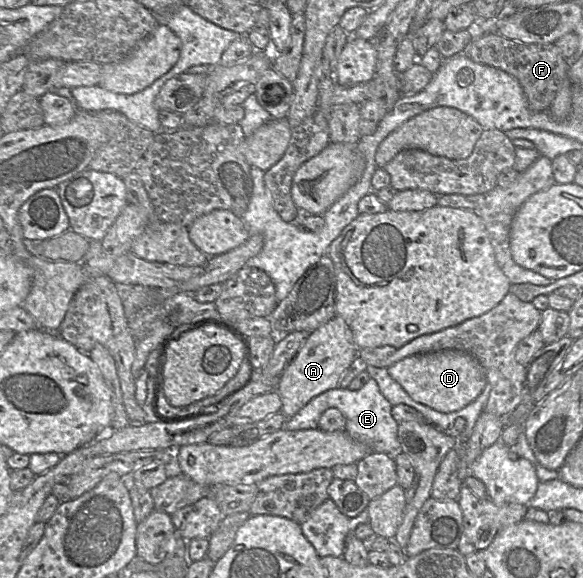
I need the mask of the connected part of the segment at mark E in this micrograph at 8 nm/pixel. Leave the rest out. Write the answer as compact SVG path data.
M370 377L368 382L359 390L349 388L334 388L314 397L294 416L288 418L282 427L288 431L318 429L323 412L329 408L337 408L346 419L345 432L354 440L367 446L369 451L394 455L400 451L398 426L392 416L392 405L382 395L377 382Z

